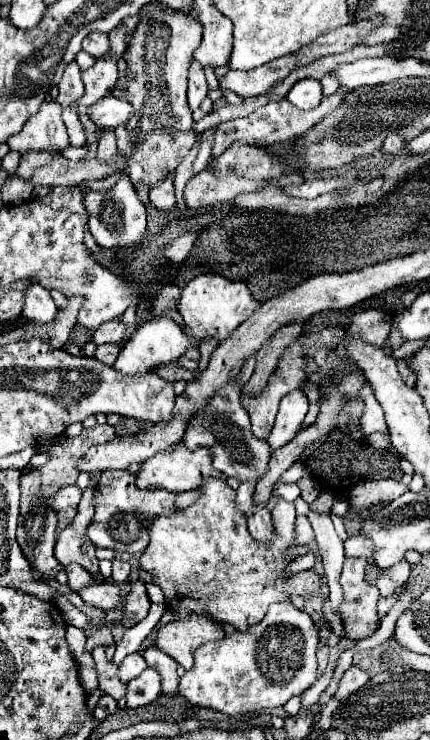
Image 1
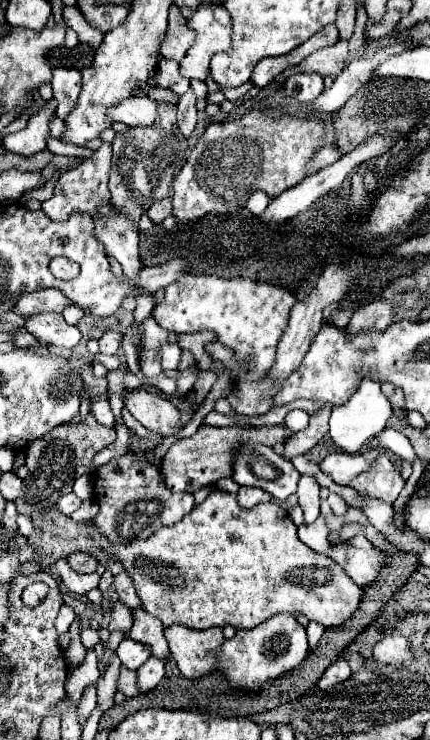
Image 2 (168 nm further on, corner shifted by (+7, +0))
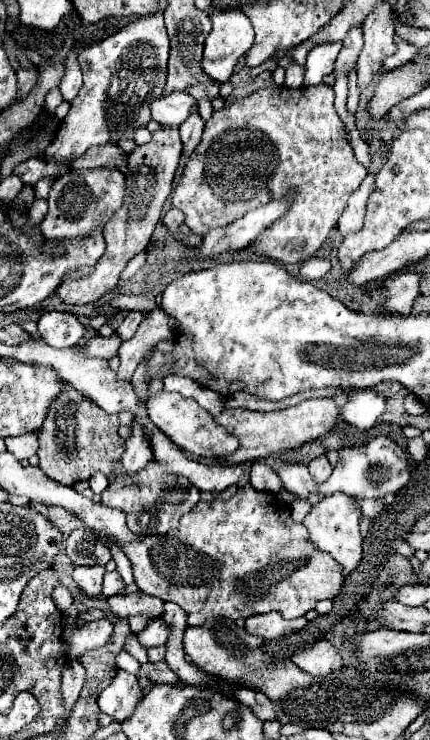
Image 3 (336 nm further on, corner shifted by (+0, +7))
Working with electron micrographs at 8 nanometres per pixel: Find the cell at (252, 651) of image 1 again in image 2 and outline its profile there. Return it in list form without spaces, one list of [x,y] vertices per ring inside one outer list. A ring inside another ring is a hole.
[[[279,613],[261,625],[247,631],[237,631],[233,639],[227,639],[215,653],[215,671],[219,671],[231,687],[255,693],[261,691],[265,683],[273,683],[275,679],[299,669],[307,655],[309,645],[305,627],[293,615]]]

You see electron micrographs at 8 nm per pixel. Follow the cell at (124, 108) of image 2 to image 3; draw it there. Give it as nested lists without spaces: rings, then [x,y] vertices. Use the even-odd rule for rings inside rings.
[[[172,92],[150,104],[152,120],[164,126],[180,126],[192,112],[198,110],[198,100],[186,92]]]

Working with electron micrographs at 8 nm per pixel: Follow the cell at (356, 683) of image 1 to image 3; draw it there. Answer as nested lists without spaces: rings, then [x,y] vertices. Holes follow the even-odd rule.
[[[320,638],[320,642],[316,640],[308,646],[300,646],[300,650],[292,654],[292,662],[302,672],[308,672],[312,676],[326,676],[344,666],[338,650],[324,638]]]

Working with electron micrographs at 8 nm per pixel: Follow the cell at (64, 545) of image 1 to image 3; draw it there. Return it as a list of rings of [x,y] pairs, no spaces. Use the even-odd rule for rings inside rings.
[[[78,528],[68,536],[66,554],[74,566],[104,566],[112,558],[106,544],[90,528]]]

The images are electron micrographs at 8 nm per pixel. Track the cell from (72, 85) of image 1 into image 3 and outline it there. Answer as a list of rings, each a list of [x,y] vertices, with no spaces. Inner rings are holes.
[[[70,54],[66,60],[66,72],[60,84],[60,92],[64,96],[66,102],[72,102],[72,98],[78,94],[78,90],[82,88],[82,74],[80,74],[80,66],[76,60],[76,54]]]

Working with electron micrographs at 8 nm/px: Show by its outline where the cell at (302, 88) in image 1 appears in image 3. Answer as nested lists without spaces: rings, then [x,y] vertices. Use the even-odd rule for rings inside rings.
[[[322,42],[322,44],[316,44],[308,52],[308,62],[304,68],[304,84],[306,86],[322,84],[324,76],[332,74],[332,66],[336,62],[340,48],[342,48],[340,42]]]

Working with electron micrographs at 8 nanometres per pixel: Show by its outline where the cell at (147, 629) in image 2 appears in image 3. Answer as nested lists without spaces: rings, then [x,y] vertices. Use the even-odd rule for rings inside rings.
[[[134,592],[134,594],[116,594],[108,598],[110,610],[122,618],[128,616],[128,624],[134,634],[146,628],[150,618],[160,618],[162,616],[162,600],[144,592]]]

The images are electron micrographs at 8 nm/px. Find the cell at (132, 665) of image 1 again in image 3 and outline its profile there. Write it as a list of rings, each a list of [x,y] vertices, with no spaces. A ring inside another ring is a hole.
[[[158,618],[156,622],[150,622],[150,624],[138,634],[138,640],[140,640],[142,648],[152,648],[152,646],[162,646],[162,644],[166,644],[168,636],[170,636],[168,624],[164,622],[164,618]]]

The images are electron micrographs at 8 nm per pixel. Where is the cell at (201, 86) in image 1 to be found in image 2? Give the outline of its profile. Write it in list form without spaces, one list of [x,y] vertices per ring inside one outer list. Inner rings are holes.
[[[187,89],[177,103],[177,123],[185,137],[189,137],[195,131],[197,123],[197,109],[195,109],[195,93],[193,89]]]

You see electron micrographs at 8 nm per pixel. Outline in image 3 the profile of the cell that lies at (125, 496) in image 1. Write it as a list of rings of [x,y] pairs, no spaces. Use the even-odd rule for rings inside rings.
[[[148,462],[138,474],[128,478],[124,478],[120,466],[116,466],[116,472],[108,480],[110,486],[102,492],[102,504],[120,508],[128,518],[128,528],[136,534],[166,534],[168,530],[174,530],[180,518],[200,500],[200,490],[196,490],[188,478],[168,474],[168,470],[156,466],[156,462]]]

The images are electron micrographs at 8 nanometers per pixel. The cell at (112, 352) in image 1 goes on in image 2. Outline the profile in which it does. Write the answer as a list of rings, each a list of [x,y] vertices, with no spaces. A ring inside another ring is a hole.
[[[107,331],[107,333],[99,339],[99,353],[115,355],[121,339],[123,339],[123,335],[121,335],[121,333],[117,333],[117,331]]]

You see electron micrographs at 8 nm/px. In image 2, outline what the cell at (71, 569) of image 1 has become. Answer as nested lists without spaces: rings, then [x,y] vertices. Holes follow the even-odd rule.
[[[55,559],[51,565],[55,567],[57,575],[61,577],[65,589],[69,589],[69,591],[75,593],[75,595],[85,595],[85,593],[89,593],[91,589],[97,589],[97,585],[99,585],[99,575],[97,575],[97,573],[93,573],[93,575],[75,573],[75,571],[67,565],[65,559]]]

